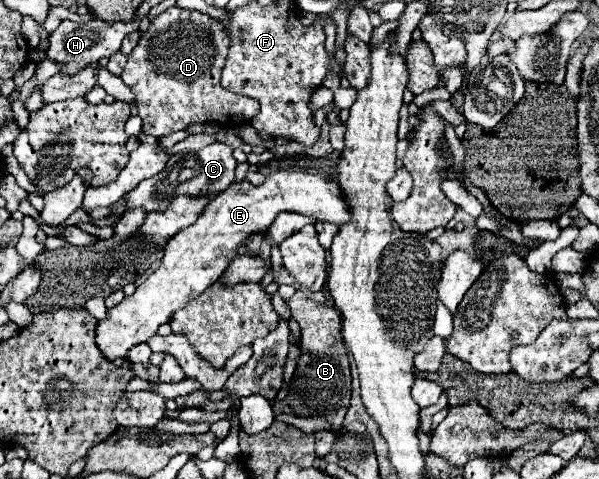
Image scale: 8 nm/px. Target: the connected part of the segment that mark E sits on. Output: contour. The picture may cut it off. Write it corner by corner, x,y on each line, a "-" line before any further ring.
276,171
268,175
260,187
248,181
232,183
206,205
206,211
202,211
196,223
178,231
166,243
162,265
136,289
136,293
126,297
118,307
108,309
106,319
98,321
96,345
100,353
106,359
120,359
126,357
134,345
146,343
152,335
156,335
162,323
168,323
178,309
200,297
226,271
228,263
236,255
238,245
246,243
252,233
266,231
282,211
310,215
316,221
336,225
350,219
338,183
324,181
318,175
302,171

